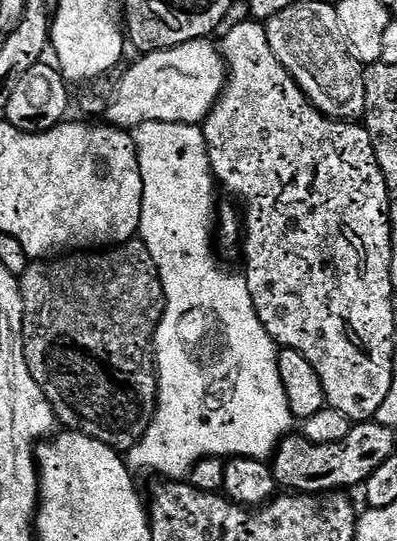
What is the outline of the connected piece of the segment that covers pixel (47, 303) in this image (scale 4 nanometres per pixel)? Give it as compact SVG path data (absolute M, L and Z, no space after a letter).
M133 240L130 242L122 242L118 246L105 249L103 252L72 252L67 256L56 256L51 260L36 260L33 261L26 268L26 272L19 275L20 287L22 288L22 304L24 305L24 351L26 352L26 364L30 368L30 376L34 376L34 380L38 384L38 388L42 388L42 392L46 396L46 400L52 405L52 411L56 414L57 423L63 424L64 422L69 431L85 434L94 440L102 440L102 444L106 444L110 448L127 452L133 446L139 444L142 436L150 428L153 416L156 415L156 401L158 400L158 384L160 377L156 374L156 355L154 347L156 344L156 329L164 315L164 289L162 288L162 280L160 279L160 269L154 264L154 256L150 256L150 248L146 248L146 244L142 240Z

